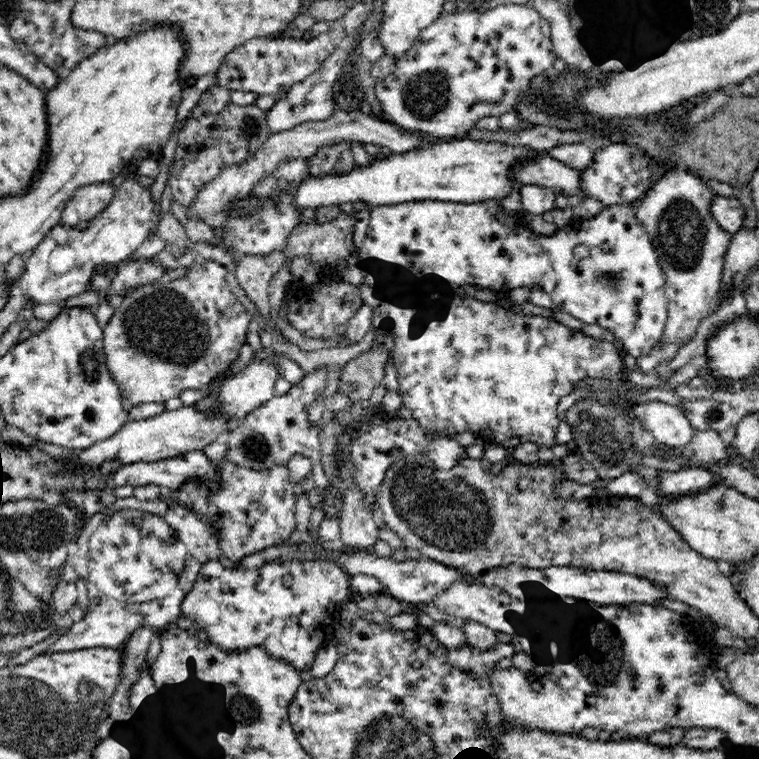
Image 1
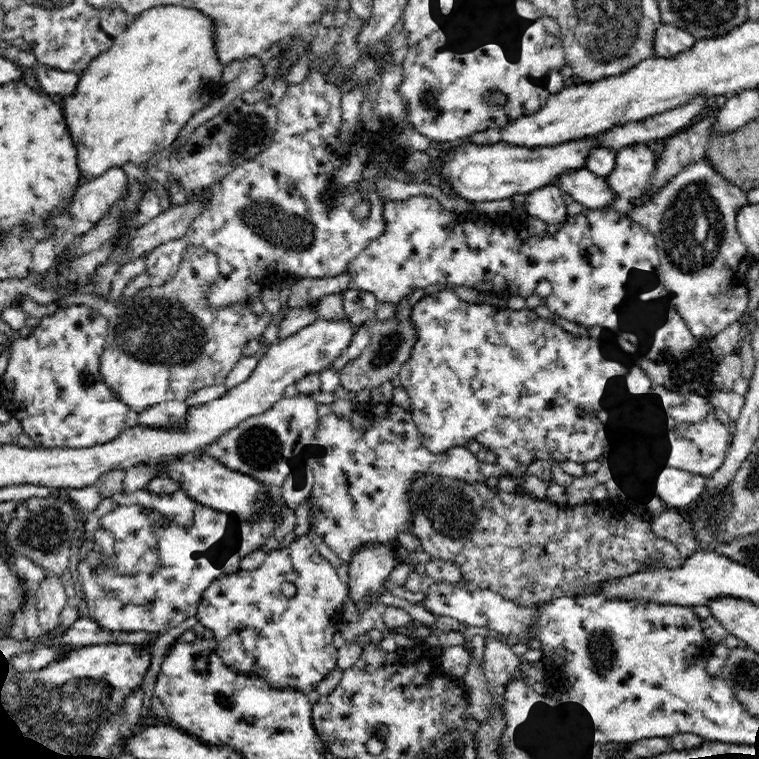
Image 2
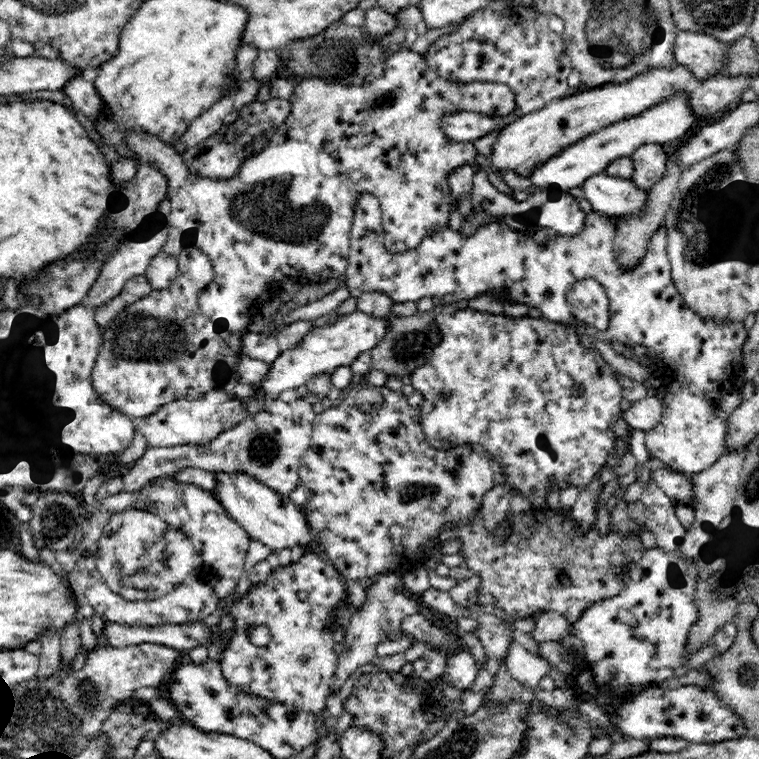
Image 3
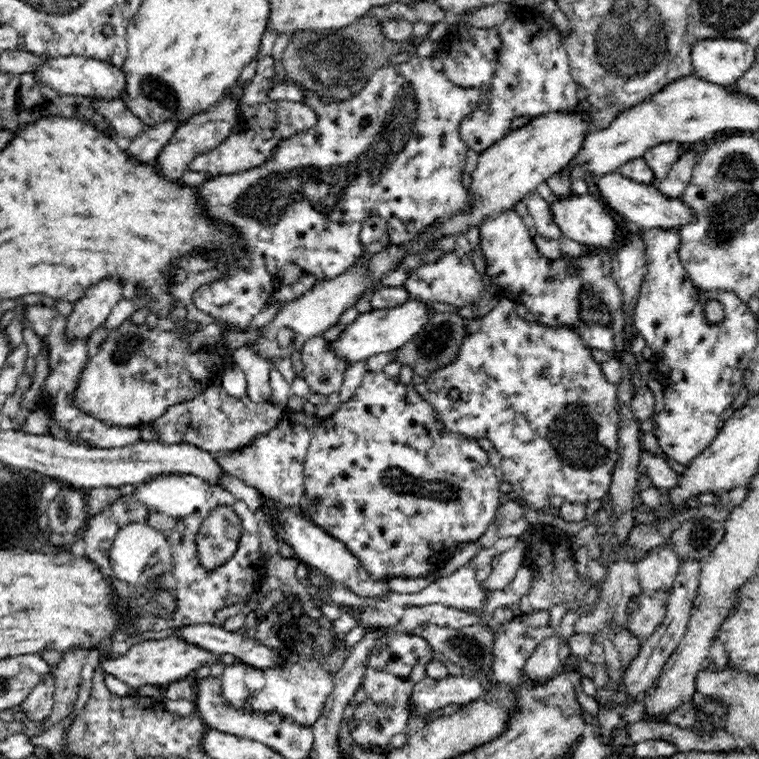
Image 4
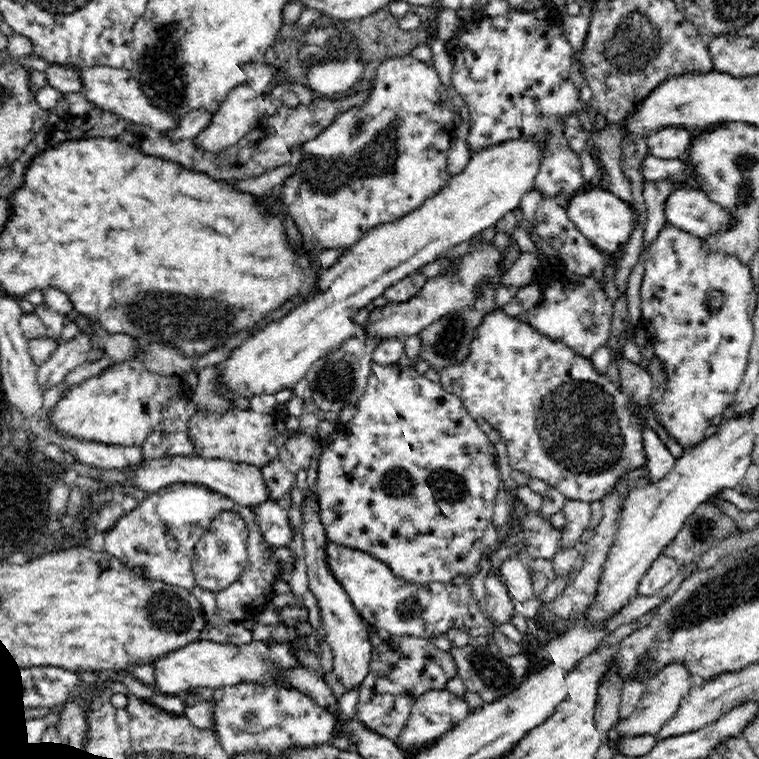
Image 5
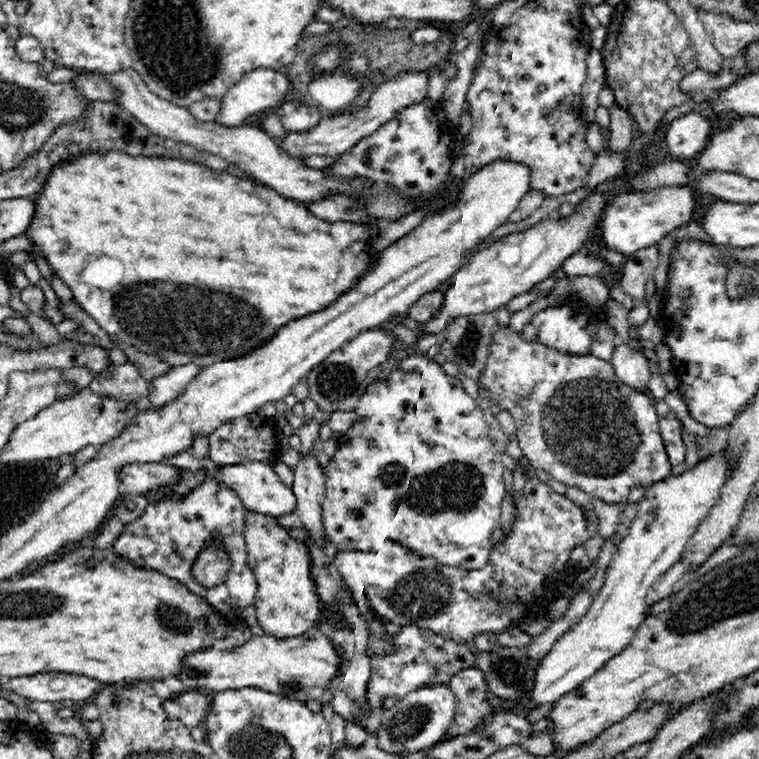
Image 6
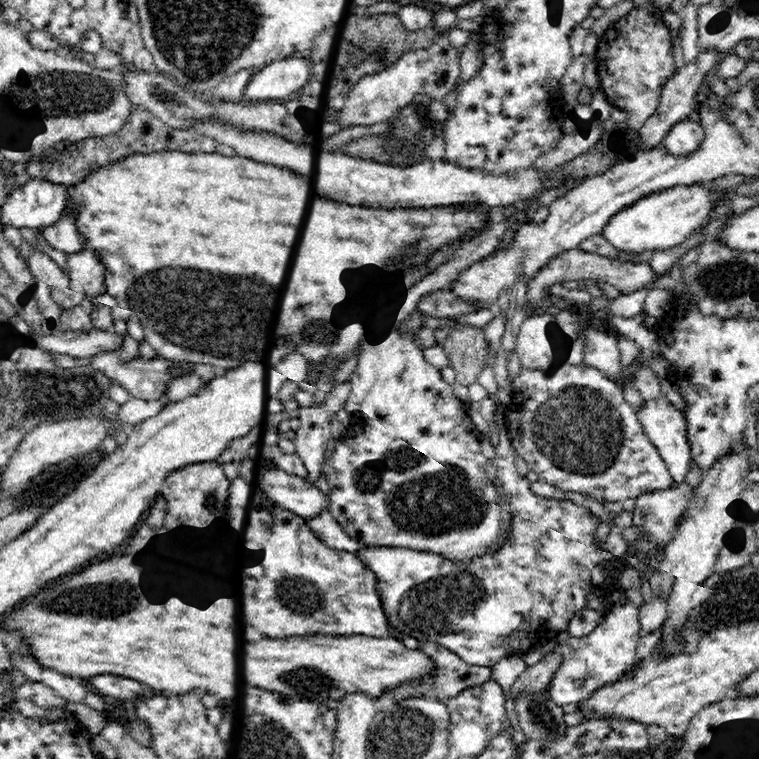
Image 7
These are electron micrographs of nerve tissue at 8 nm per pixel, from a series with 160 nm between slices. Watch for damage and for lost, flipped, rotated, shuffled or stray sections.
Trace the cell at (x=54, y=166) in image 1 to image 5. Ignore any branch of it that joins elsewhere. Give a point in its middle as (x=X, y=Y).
(x=213, y=0)

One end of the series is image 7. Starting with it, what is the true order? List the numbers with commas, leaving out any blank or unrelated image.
7, 6, 5, 4, 3, 2, 1

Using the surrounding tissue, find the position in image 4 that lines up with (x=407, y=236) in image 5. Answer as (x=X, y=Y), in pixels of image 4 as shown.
(x=411, y=244)

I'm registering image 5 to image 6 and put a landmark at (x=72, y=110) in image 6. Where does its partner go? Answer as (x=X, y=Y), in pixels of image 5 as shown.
(x=78, y=110)

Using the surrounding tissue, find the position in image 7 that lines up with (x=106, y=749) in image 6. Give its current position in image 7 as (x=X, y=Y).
(x=134, y=747)

